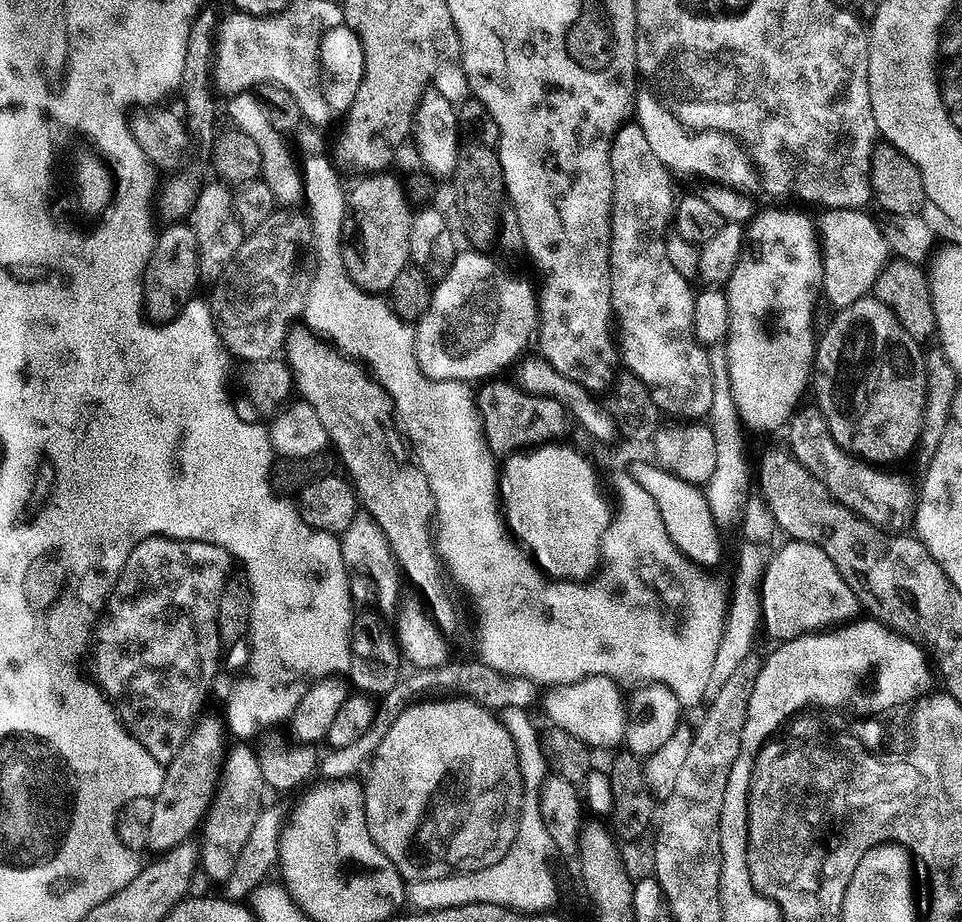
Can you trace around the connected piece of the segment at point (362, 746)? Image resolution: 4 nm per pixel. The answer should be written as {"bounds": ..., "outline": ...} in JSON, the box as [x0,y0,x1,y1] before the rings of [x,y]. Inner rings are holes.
{"bounds":[318,658,538,779],"outline":[[[472,658],[469,664],[455,664],[449,662],[443,668],[435,670],[416,670],[411,673],[413,676],[405,675],[399,679],[397,684],[388,693],[381,695],[378,700],[376,717],[372,719],[372,724],[366,732],[350,742],[350,746],[333,748],[325,751],[318,760],[318,772],[321,777],[343,779],[352,778],[357,775],[356,771],[372,759],[372,755],[378,750],[382,738],[386,738],[386,730],[394,726],[398,714],[407,708],[409,704],[419,701],[425,694],[444,694],[447,688],[457,688],[459,695],[465,700],[473,700],[475,704],[489,710],[503,710],[505,708],[529,709],[530,704],[538,698],[538,686],[532,680],[527,680],[521,676],[507,676],[490,666],[486,666],[479,658]],[[432,691],[432,692],[428,692]],[[423,692],[428,692],[424,693]],[[537,692],[537,696],[536,696]]]}

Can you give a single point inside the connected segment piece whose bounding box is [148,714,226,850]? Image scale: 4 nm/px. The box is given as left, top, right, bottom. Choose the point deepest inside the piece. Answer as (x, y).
(190, 779)

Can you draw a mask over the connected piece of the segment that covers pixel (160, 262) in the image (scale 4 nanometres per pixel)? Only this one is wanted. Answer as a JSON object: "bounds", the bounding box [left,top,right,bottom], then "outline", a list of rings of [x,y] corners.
{"bounds":[144,222,201,326],"outline":[[[181,222],[165,227],[163,231],[157,235],[150,262],[144,271],[144,315],[157,326],[169,324],[193,299],[195,292],[192,291],[196,284],[201,283],[198,270],[200,255],[192,227]]]}

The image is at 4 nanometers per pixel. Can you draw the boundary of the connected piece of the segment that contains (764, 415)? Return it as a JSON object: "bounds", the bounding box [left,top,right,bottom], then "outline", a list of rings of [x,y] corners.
{"bounds":[726,208,823,432],"outline":[[[768,208],[760,212],[749,224],[746,224],[746,243],[740,253],[740,261],[734,266],[726,285],[728,309],[730,310],[730,330],[726,347],[728,351],[730,388],[733,390],[733,402],[740,415],[740,421],[745,429],[753,428],[756,432],[776,432],[785,427],[792,419],[792,413],[801,407],[804,392],[809,391],[812,374],[812,361],[816,355],[817,337],[812,337],[812,311],[816,308],[816,299],[821,299],[823,286],[823,258],[821,256],[821,241],[818,239],[818,228],[804,212],[795,212],[792,208]]]}

